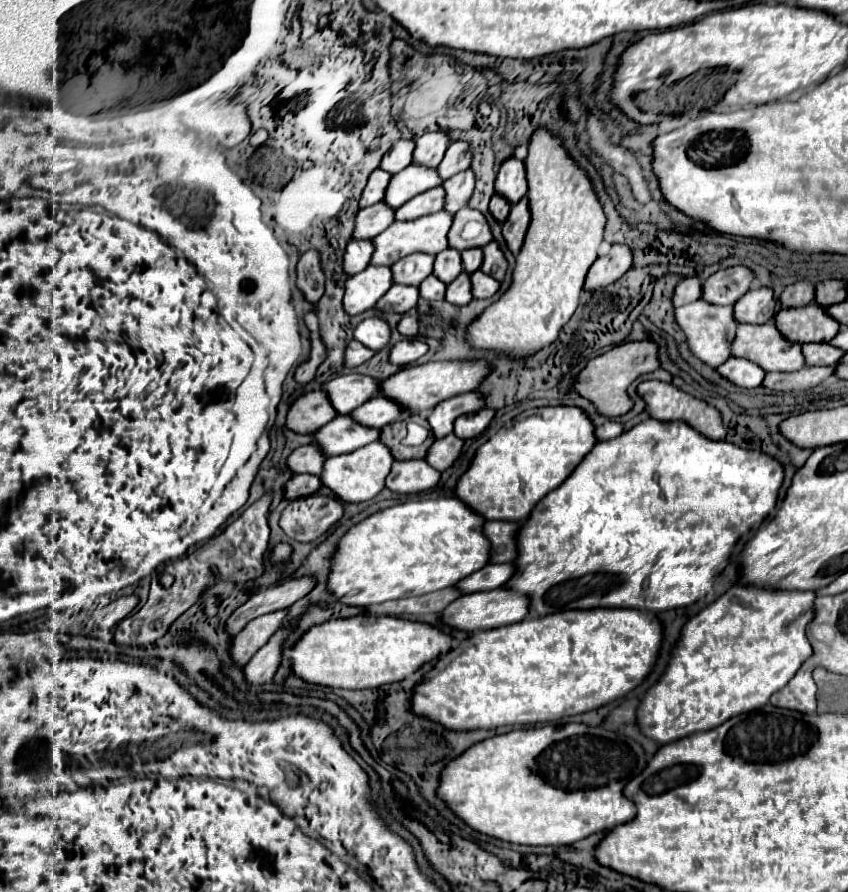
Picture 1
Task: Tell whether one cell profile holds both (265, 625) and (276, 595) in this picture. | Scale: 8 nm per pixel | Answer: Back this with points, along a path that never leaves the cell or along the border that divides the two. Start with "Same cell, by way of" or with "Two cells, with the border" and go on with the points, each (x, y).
Two cells, with the border (234, 637), (255, 618), (286, 609)

